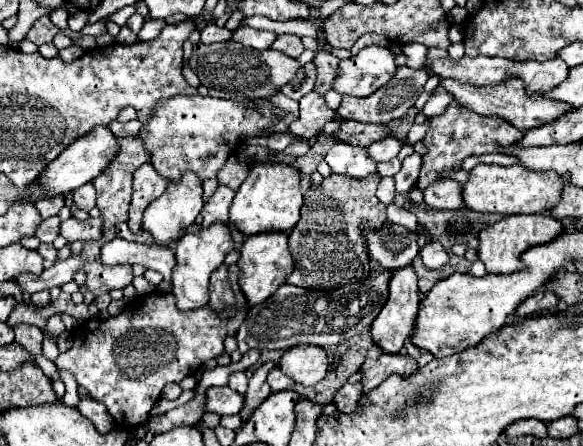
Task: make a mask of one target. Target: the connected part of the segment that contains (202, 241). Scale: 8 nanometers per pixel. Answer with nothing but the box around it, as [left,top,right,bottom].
[172,225,234,311]

